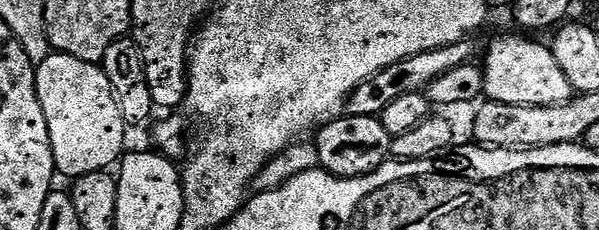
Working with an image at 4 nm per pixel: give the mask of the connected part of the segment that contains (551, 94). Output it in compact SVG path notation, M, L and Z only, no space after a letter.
M520 35L504 37L494 42L489 49L487 47L482 62L484 95L493 103L527 107L549 107L568 102L574 92L570 81L566 81L566 73L562 73L562 65L554 61L551 46L547 42L535 43L532 40L535 38Z

